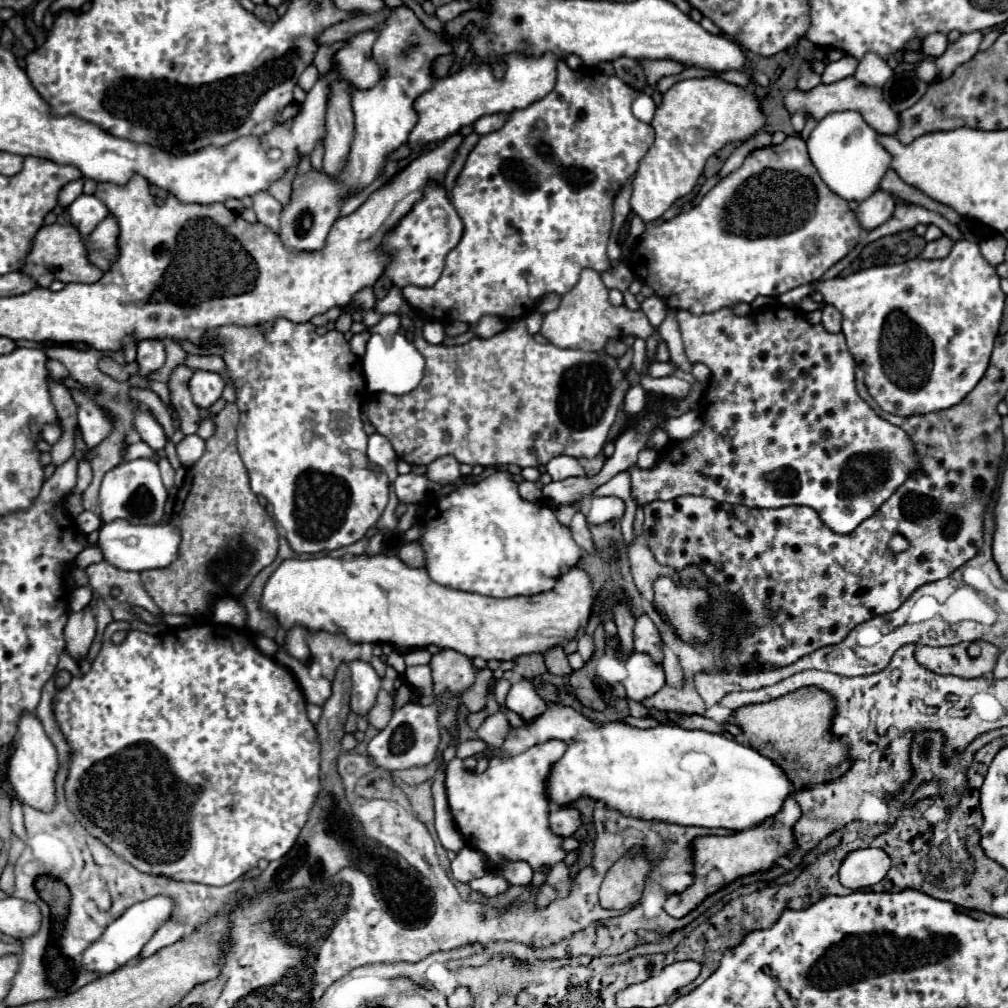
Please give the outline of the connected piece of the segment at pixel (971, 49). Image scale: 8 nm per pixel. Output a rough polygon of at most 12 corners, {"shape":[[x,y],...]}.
{"shape":[[980,31],[960,35],[934,59],[938,79],[952,77],[956,67],[978,51]]}

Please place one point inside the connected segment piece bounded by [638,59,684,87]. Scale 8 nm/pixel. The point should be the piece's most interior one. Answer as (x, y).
(653, 70)

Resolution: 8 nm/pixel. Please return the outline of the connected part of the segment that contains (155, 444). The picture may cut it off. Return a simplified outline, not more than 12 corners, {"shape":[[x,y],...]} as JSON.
{"shape":[[148,413],[136,415],[134,427],[154,451],[166,445],[164,429]]}

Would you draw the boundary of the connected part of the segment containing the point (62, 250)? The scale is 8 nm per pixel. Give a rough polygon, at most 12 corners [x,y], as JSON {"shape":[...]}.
{"shape":[[44,225],[24,273],[52,281],[96,283],[76,227]]}

